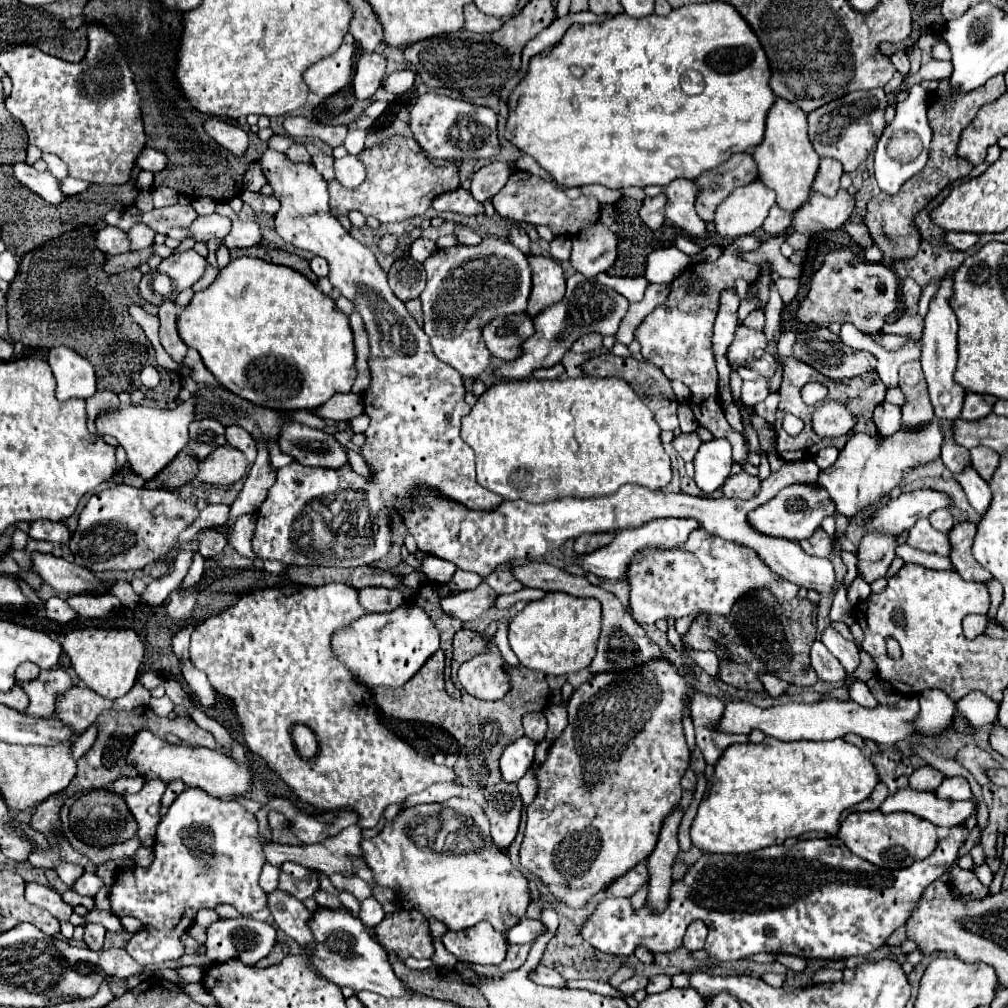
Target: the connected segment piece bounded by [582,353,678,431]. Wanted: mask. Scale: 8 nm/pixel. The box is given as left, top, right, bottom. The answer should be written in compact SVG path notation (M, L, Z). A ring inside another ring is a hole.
M606 353L606 355L598 355L598 357L592 357L590 361L586 361L582 365L584 373L586 375L594 375L594 377L622 377L626 379L634 391L638 393L638 397L646 403L646 407L654 413L654 419L658 421L660 429L664 431L676 431L678 429L678 417L676 417L676 407L678 407L678 399L672 391L672 385L670 385L670 379L650 361L638 361L634 357L616 357L612 353Z

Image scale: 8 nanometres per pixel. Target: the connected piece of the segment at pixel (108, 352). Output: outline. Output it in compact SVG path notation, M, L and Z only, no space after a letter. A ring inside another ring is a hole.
M86 227L66 231L60 237L44 243L42 247L36 247L34 251L26 253L20 261L16 279L10 283L10 289L6 293L10 337L14 341L24 343L26 347L48 347L50 349L50 347L64 345L64 347L76 351L78 355L88 359L92 363L92 367L96 369L98 391L108 389L108 391L120 393L120 391L140 389L142 393L150 393L150 399L154 399L160 405L174 403L182 389L182 377L178 377L178 373L162 369L156 363L156 353L154 353L150 341L146 339L140 325L136 325L128 313L128 307L132 303L146 307L146 303L142 301L140 289L138 289L142 273L138 269L130 269L126 273L108 275L104 271L104 261L106 261L106 255L102 251L98 251L98 247L96 247L96 231L86 229ZM144 365L152 365L160 371L162 381L156 389L148 391L140 383L140 371Z

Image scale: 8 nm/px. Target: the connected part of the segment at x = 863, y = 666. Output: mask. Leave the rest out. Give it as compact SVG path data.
M860 651L860 665L854 671L854 677L868 681L870 677L874 677L874 661L870 659L870 655L866 655L866 651Z

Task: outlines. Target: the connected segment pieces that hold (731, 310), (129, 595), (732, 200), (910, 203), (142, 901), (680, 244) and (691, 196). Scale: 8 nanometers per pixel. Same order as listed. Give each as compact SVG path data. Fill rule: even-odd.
M724 289L720 293L720 307L714 323L714 351L716 351L718 373L720 373L720 381L718 381L720 389L730 383L730 365L726 359L726 351L738 327L738 303L740 299L734 289Z
M118 581L118 583L114 583L110 591L112 591L112 593L122 601L122 605L126 605L126 607L136 605L136 603L140 601L140 597L134 593L134 589L130 587L130 583L126 583L126 581Z
M760 179L738 187L716 211L716 231L722 237L742 237L762 227L776 195Z
M996 75L994 79L990 79L990 83L984 83L982 87L978 87L970 93L968 91L962 93L962 91L952 89L948 79L938 81L938 89L930 95L930 105L928 105L928 119L932 123L934 139L932 139L932 145L930 145L930 159L928 159L926 167L918 175L908 179L902 185L902 191L898 191L894 197L882 197L882 193L880 193L880 195L872 197L870 203L868 203L868 215L866 215L864 223L868 225L870 235L872 235L874 243L882 249L884 257L906 259L906 257L912 257L918 251L920 229L914 223L916 213L920 213L952 181L964 179L964 177L970 175L974 165L968 163L966 159L958 157L960 133L962 133L964 127L970 125L970 121L974 119L974 115L978 113L978 109L982 105L996 101L1004 93L1006 93L1004 75Z
M198 789L182 791L158 825L156 859L152 861L152 865L148 867L134 865L132 869L120 867L120 873L114 881L114 913L118 917L128 915L142 921L142 929L136 931L126 945L128 955L142 967L178 961L184 955L184 945L180 937L186 933L188 927L192 927L196 913L200 909L204 907L214 909L218 903L228 903L236 907L242 915L252 915L268 907L268 897L258 885L260 871L266 861L262 859L262 845L258 843L256 833L258 833L256 817L248 813L240 803L214 799ZM198 831L206 831L206 835L210 835L210 859L198 859L198 855L190 851L190 843L194 843L194 835L198 835Z
M676 237L674 239L674 247L676 249L680 249L682 253L686 253L686 255L694 255L694 253L700 253L702 251L702 247L698 247L694 241L690 241L688 237Z
M674 179L666 189L664 195L668 197L666 203L666 217L680 227L684 233L692 237L704 237L706 223L696 213L696 197L700 195L700 187L696 181L688 179Z

